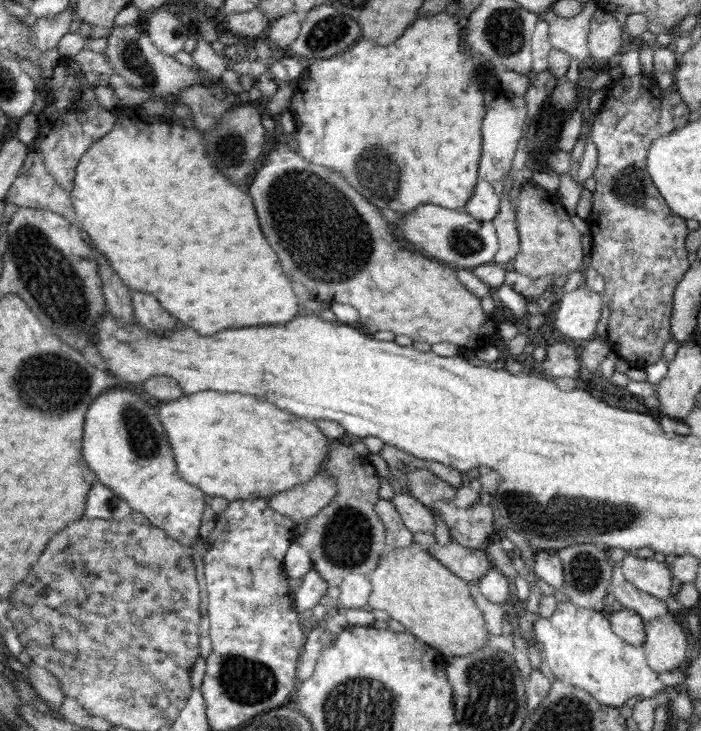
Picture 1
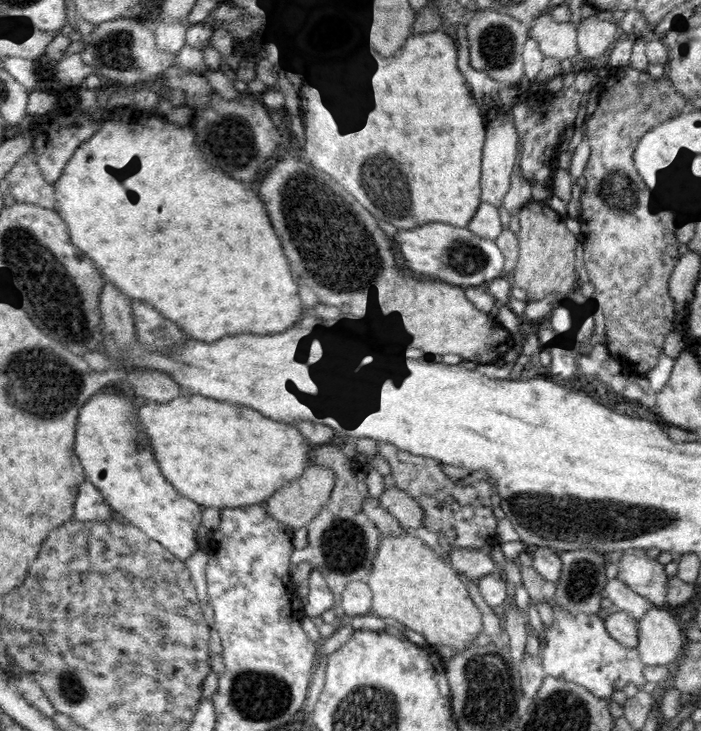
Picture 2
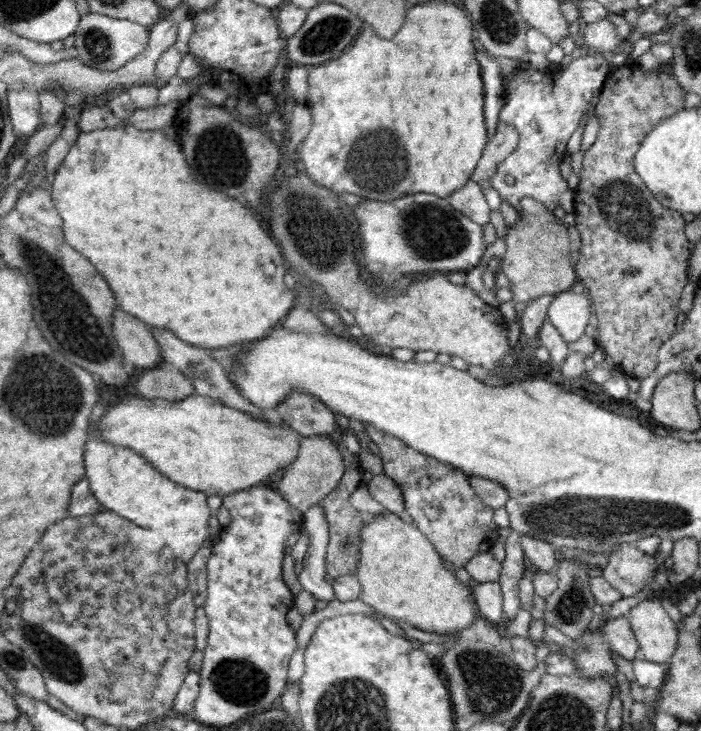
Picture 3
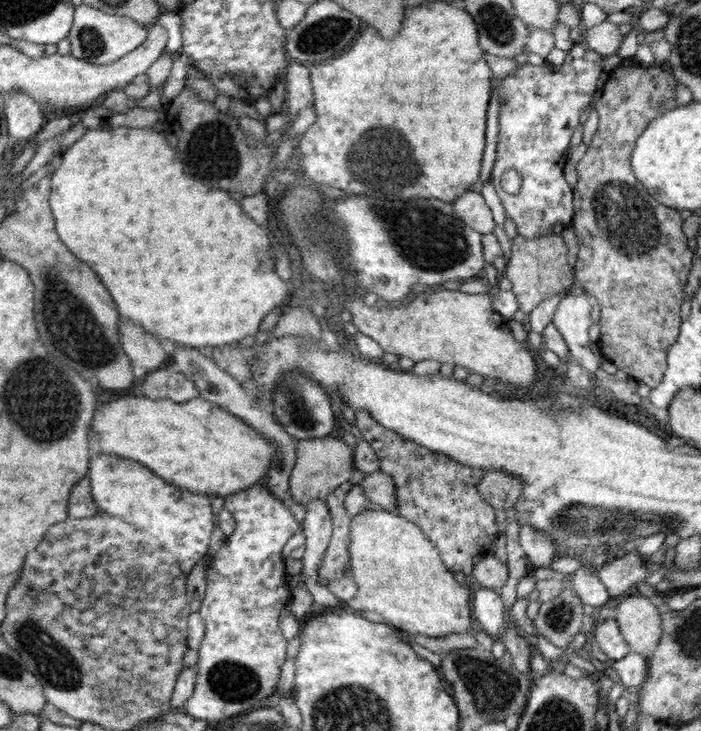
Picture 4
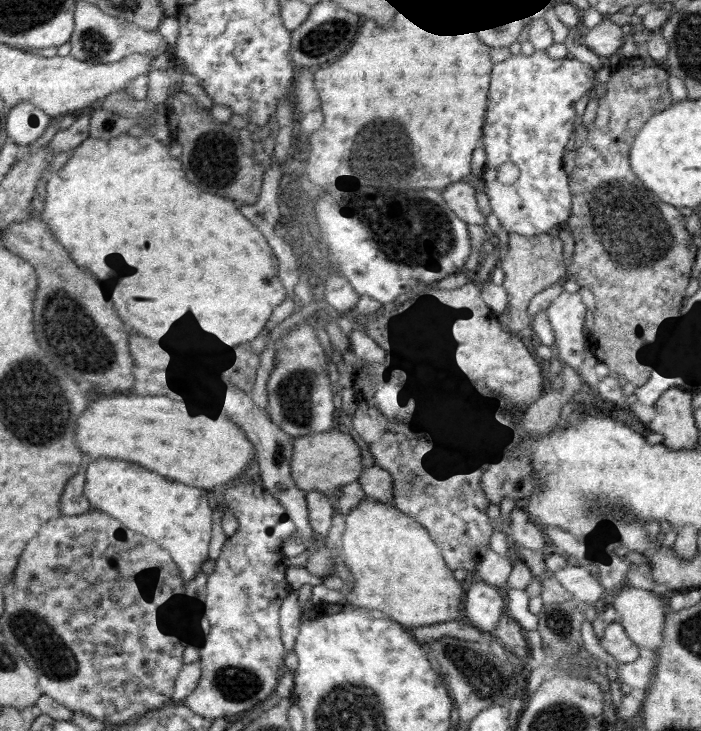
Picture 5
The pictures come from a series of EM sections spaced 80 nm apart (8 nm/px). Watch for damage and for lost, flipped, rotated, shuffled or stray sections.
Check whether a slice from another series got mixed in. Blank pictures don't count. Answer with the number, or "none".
none

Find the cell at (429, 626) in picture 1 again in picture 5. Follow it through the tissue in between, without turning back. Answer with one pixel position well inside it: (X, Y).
(398, 568)

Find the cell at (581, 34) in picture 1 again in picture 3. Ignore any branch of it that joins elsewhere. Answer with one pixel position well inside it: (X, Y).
(542, 11)

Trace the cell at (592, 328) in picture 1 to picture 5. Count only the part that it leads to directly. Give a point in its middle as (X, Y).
(566, 315)

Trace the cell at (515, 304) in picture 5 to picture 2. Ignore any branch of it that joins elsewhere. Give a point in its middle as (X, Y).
(547, 254)

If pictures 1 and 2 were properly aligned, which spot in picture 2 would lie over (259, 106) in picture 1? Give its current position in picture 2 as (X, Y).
(264, 95)

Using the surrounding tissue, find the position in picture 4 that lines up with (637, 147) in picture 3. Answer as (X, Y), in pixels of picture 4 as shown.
(636, 147)

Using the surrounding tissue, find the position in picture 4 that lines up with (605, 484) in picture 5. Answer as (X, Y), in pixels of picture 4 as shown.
(618, 489)

